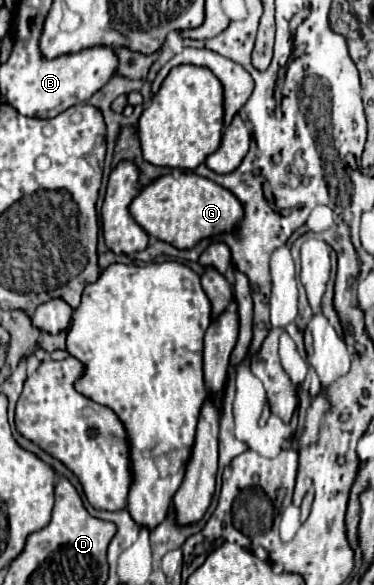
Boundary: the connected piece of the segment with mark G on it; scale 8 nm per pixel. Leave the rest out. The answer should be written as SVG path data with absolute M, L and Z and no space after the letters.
M180 172L176 176L160 176L144 188L132 200L130 214L150 236L180 250L188 250L204 238L236 232L238 220L242 220L242 204L238 204L238 198L220 184L214 184L194 172Z

